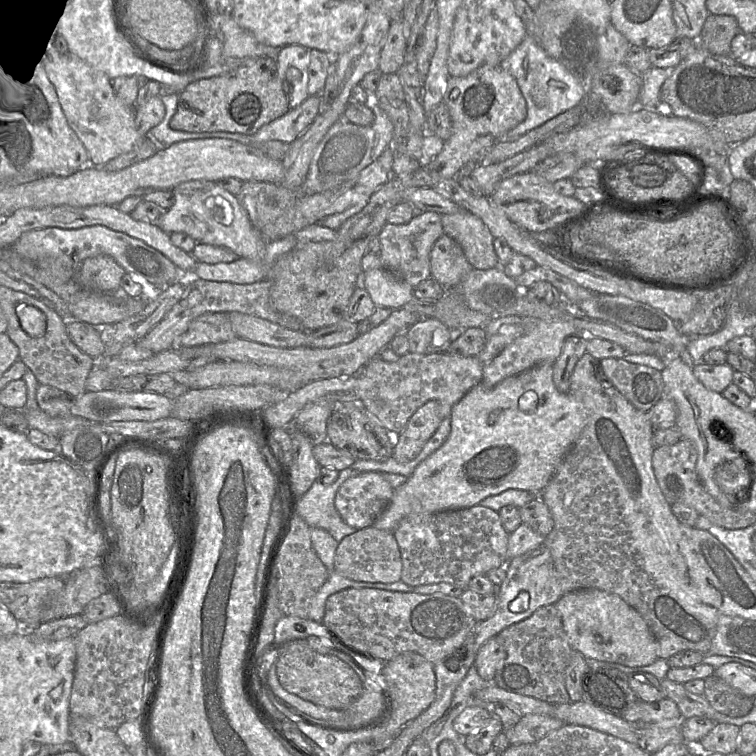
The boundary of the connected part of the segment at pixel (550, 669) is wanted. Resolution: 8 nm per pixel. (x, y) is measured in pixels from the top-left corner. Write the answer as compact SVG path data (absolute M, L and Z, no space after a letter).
M555 604L538 608L530 617L503 629L497 636L499 637L499 642L505 648L506 658L498 667L493 678L496 686L552 704L567 704L571 702L565 686L565 670L574 650L564 631L561 614Z

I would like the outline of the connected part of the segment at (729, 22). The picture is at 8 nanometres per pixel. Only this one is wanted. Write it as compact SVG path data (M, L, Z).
M709 14L698 40L713 54L730 55L731 41L738 33L738 22L733 16Z

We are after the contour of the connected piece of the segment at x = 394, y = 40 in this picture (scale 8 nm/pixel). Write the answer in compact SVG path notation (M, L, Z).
M402 20L391 21L386 40L380 52L381 73L397 73L404 62L407 40Z

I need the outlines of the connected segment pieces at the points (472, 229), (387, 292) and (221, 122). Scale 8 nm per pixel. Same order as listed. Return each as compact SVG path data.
M468 211L441 215L444 234L454 239L462 248L474 269L488 270L497 266L494 237L484 222Z
M383 268L367 271L362 286L376 307L396 310L404 307L413 298L414 288Z
M259 57L245 61L227 74L190 83L179 94L169 127L190 133L221 131L253 135L289 109L289 98L278 74L276 58Z

